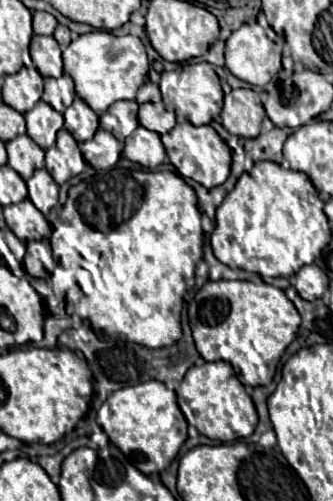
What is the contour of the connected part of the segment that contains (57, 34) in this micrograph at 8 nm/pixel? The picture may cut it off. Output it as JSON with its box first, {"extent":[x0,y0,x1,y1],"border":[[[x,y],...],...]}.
{"extent":[54,25,72,49],"border":[[[58,25],[58,27],[56,27],[56,31],[54,31],[54,39],[58,41],[58,45],[60,45],[62,49],[66,49],[66,47],[68,47],[68,43],[72,41],[72,33],[70,33],[70,29],[68,29],[68,27]]]}

